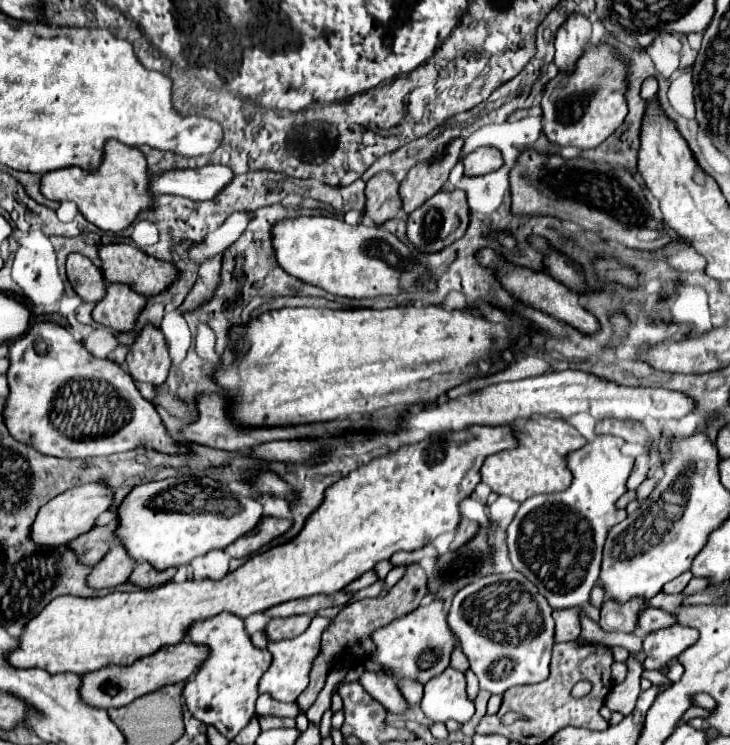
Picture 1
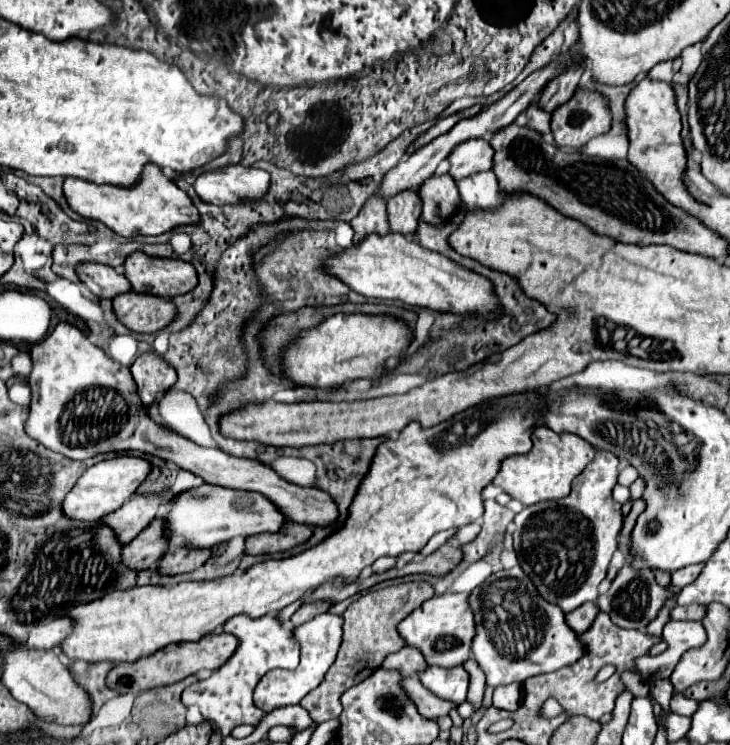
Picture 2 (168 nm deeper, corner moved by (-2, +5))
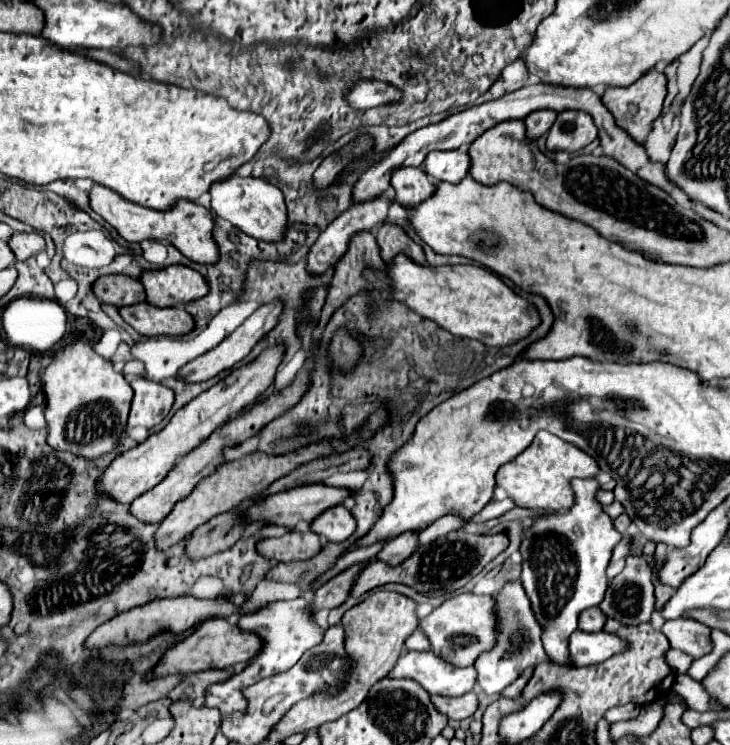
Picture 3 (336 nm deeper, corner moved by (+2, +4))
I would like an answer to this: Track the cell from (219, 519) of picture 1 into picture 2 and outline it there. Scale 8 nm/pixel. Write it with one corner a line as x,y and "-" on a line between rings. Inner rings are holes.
208,483
174,495
174,503
162,519
168,541
182,537
184,545
192,545
200,549
210,549
214,545
218,547
238,535
250,537
264,531
278,531
280,525
286,521
286,517
276,509
276,505
260,493
238,491

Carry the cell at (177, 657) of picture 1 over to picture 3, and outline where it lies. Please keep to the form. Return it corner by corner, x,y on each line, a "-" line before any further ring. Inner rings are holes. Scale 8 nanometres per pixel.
212,618
202,622
192,636
188,636
184,642
170,648
162,662
156,666
156,676
168,676
168,674
192,674
208,668
228,668
238,662
248,662
252,656
256,656
262,648
262,638
254,632
240,630
238,624
230,624
226,618

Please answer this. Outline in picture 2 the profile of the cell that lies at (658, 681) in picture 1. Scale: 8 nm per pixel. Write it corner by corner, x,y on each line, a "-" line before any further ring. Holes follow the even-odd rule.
674,691
672,699
670,699
670,709
672,709
672,713
678,713
678,715
692,715
698,709
698,701
682,695
680,691

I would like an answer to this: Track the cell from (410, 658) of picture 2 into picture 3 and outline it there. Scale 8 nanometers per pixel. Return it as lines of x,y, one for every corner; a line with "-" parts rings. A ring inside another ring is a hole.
416,628
412,632
412,636
404,642
404,648
406,650
430,650
430,640
426,638
426,634
420,628
-
418,634
422,634
422,636
418,636

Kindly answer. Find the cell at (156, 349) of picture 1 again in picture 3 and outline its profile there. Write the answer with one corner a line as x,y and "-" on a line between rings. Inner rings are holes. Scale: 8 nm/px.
136,378
134,382
130,382
130,386
134,390
134,400
128,418
128,430
134,426
158,426
172,408
174,392
164,384
150,382
146,378

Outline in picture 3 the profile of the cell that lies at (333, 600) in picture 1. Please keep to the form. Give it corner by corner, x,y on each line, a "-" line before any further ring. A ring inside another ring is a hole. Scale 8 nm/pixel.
456,530
456,532
450,532
450,534
442,536
442,538
432,540
428,544
418,546
418,550
398,566
380,564
380,560
368,564
360,572
360,576
358,576
358,580
356,580
350,594
360,598
362,594
374,590
378,586
384,586
384,584
406,584
406,586
414,588
416,592
420,592
424,596
452,594
458,588
466,586
468,580
474,578
478,572
482,572
482,568
492,558
496,558
502,550
506,550
506,546
508,546
508,538
504,534
476,536
476,534
470,534
466,530

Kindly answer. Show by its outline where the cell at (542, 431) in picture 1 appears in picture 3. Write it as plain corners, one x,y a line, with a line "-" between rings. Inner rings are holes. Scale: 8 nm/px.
540,432
528,450
524,450
512,462
500,468
500,472
496,474
496,482
508,492
508,496
520,508
560,512
570,510
574,506
574,490
570,486
570,480
594,478
598,472
600,468
596,460
592,460
592,456
588,456
574,444
568,444
550,432

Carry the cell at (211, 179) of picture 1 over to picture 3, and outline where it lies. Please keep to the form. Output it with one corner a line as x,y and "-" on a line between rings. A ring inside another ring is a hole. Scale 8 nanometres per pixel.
238,174
230,176
228,180
222,180
220,184
212,186
212,212
228,222
232,222
240,232
264,240
264,242
280,242
284,240
284,234
288,230
288,214
286,214
286,202
274,184
262,180
262,178
242,178

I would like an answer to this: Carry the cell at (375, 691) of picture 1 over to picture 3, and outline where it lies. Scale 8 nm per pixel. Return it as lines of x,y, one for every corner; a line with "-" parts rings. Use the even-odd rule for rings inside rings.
468,692
460,698
448,698
448,696
432,696
432,702
440,712
444,712
448,718
454,720
464,720
470,718
478,710
478,694

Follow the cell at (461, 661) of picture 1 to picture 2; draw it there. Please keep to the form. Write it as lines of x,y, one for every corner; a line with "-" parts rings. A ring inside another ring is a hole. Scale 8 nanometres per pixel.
468,659
464,663
468,675
470,675
470,689
468,689
468,701
474,703
474,707
478,709
482,705
482,695
484,695
484,673
478,667
478,663
474,659

